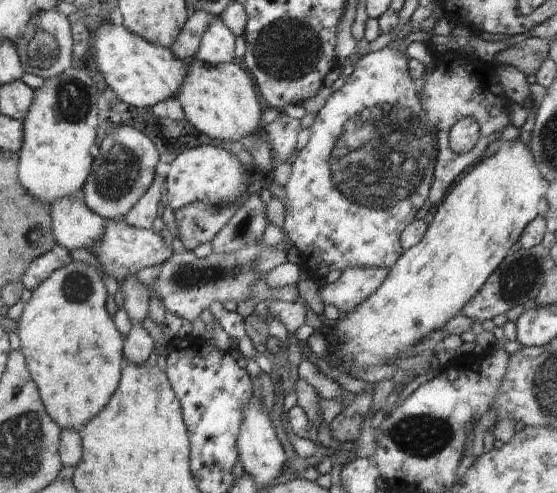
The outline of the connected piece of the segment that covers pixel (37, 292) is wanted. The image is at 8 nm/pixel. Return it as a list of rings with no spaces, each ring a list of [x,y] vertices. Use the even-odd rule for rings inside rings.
[[[73,260],[54,270],[40,286],[32,290],[32,298],[24,303],[17,331],[22,342],[21,352],[31,378],[40,390],[46,412],[60,429],[72,429],[90,422],[108,404],[110,396],[118,388],[125,363],[123,335],[116,329],[108,314],[108,296],[102,272],[98,272],[95,266]]]

